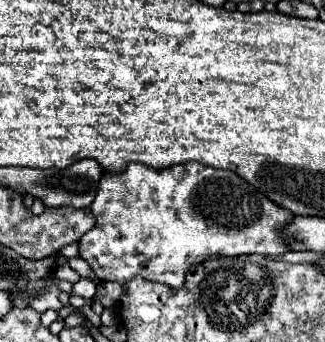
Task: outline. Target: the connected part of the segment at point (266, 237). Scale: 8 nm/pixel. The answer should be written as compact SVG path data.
M129 163L121 175L103 175L99 191L89 207L97 215L97 227L79 239L79 255L89 263L101 281L127 283L133 277L163 283L181 289L185 273L191 265L203 263L211 257L233 255L281 255L287 245L281 239L281 229L293 219L289 211L277 207L255 187L241 181L241 177L227 169L215 169L201 163L181 163L165 169L153 169L143 163Z

